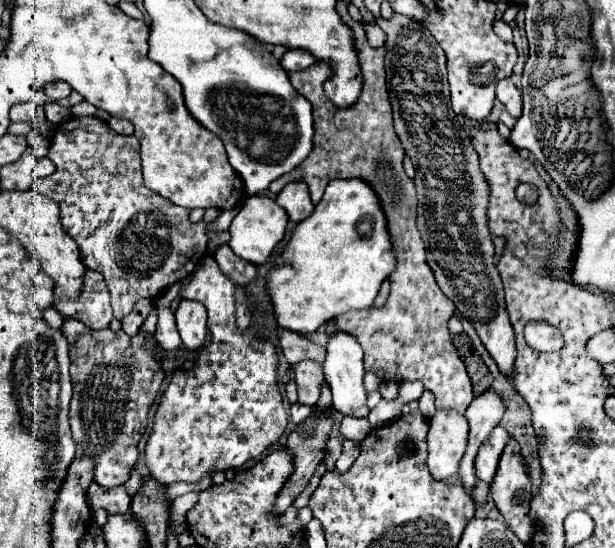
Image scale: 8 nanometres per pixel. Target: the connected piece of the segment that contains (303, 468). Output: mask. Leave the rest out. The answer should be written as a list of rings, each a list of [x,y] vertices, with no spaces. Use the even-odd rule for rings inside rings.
[[[309,415],[307,421],[303,421],[301,425],[297,425],[297,427],[289,433],[285,449],[287,449],[287,453],[293,455],[293,473],[291,473],[291,477],[285,481],[283,489],[279,491],[279,495],[277,495],[277,499],[275,499],[275,505],[273,505],[273,509],[271,509],[271,515],[273,515],[273,517],[285,513],[285,509],[293,503],[293,499],[309,485],[309,479],[311,479],[311,475],[315,473],[317,463],[321,463],[321,459],[325,457],[325,449],[327,449],[325,443],[327,443],[329,433],[331,433],[331,419],[329,419],[329,415],[327,415],[327,417]]]

